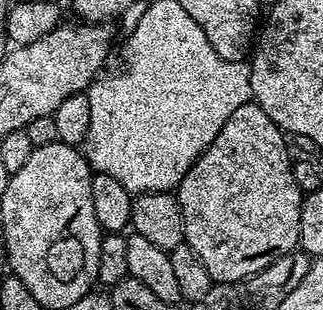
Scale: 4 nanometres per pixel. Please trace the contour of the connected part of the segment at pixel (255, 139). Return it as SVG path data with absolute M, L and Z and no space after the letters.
M252 101L241 105L225 125L221 133L197 157L195 164L185 173L177 188L181 205L181 217L185 221L185 241L201 257L209 277L217 283L242 283L251 275L261 273L277 257L299 247L301 229L301 201L304 192L293 181L293 155L287 152L285 133Z

